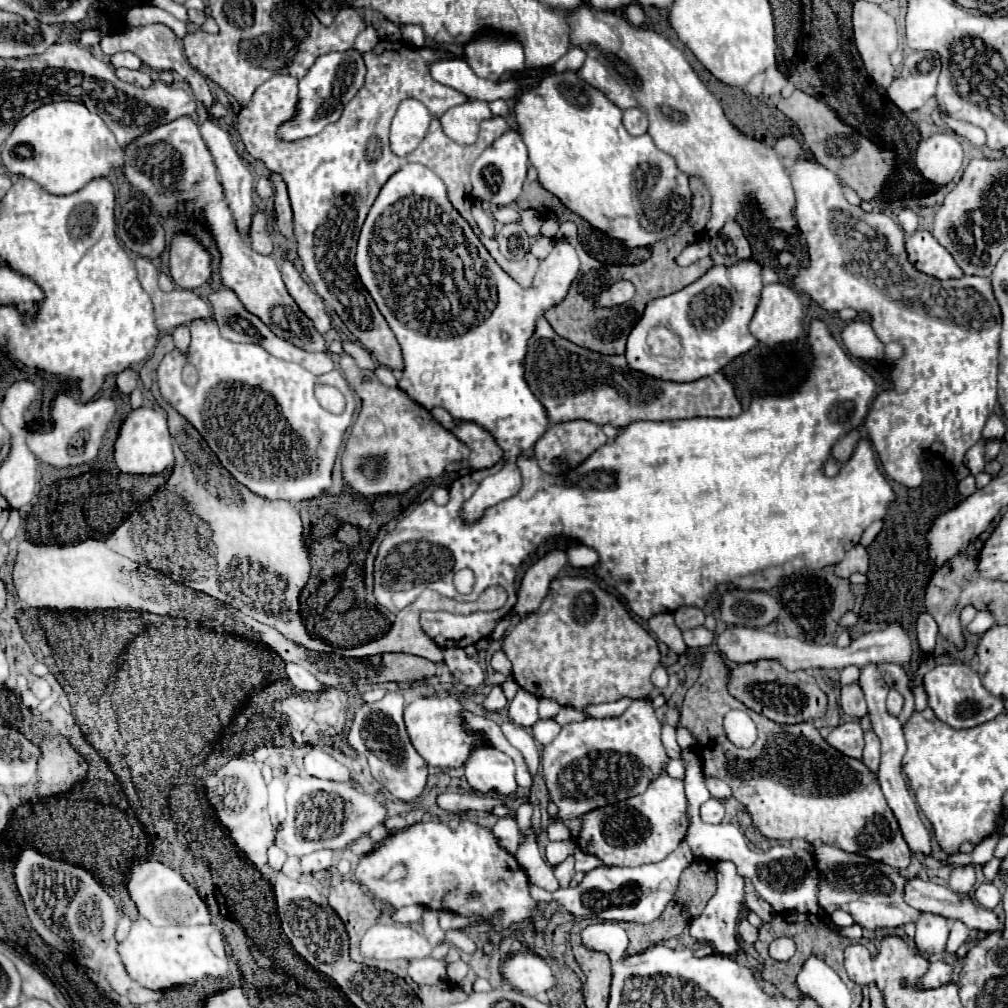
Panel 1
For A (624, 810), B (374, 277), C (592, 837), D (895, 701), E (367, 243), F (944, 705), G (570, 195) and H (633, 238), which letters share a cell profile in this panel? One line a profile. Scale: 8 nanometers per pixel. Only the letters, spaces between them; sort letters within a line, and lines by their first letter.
A C
B E
D
F
G H

